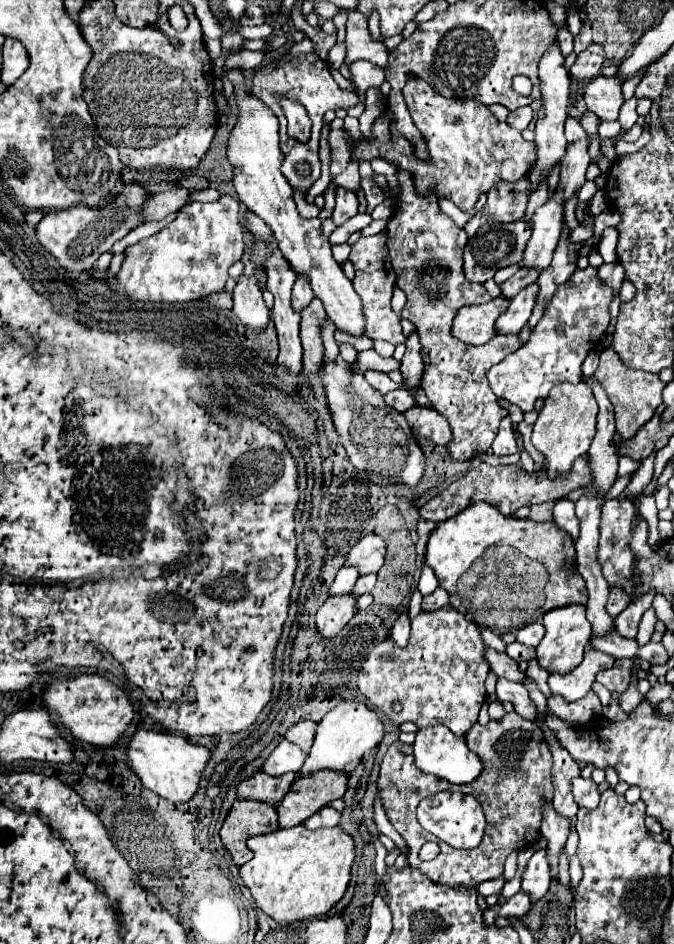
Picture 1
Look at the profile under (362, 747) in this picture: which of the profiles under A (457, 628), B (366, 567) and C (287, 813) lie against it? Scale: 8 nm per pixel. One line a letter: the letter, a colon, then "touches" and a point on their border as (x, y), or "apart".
A: touches (375, 709)
B: apart
C: touches (320, 771)

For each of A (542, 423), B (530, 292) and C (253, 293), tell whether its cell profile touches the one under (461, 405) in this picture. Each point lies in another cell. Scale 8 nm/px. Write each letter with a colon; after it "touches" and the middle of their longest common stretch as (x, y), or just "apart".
A: apart
B: touches (507, 334)
C: apart

